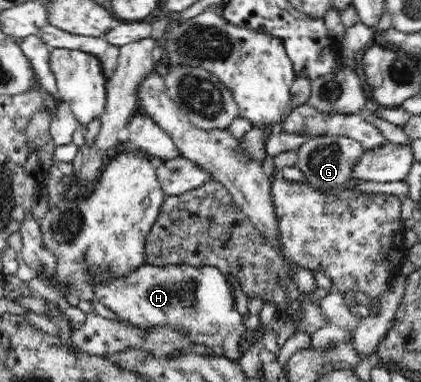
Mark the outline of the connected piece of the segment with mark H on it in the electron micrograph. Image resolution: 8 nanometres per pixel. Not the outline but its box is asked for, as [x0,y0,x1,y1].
[92,263,245,359]

